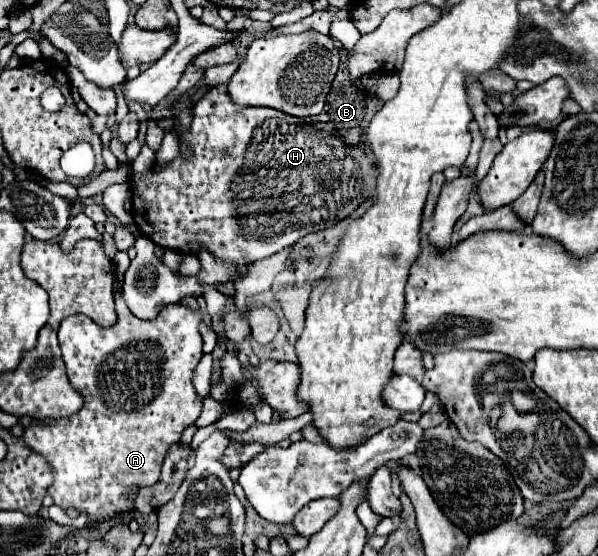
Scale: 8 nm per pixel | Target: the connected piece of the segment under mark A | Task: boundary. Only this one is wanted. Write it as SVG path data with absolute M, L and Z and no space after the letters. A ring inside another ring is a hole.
M121 294L115 298L119 298L115 299L118 320L113 326L101 328L87 316L69 316L59 328L67 376L71 386L83 396L83 408L69 418L53 420L49 424L31 422L23 434L23 440L31 450L53 462L55 482L49 496L53 496L55 504L63 510L73 508L87 514L87 528L99 528L103 522L131 512L133 502L127 498L127 490L153 486L159 480L161 464L169 448L175 442L181 442L183 430L201 414L201 400L195 394L191 378L203 356L203 342L197 330L203 314L177 304L165 306L153 320L139 320L131 314Z

